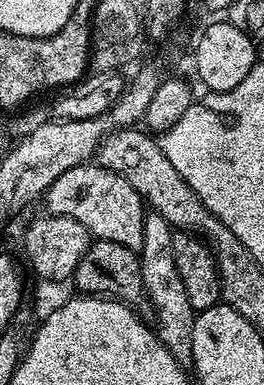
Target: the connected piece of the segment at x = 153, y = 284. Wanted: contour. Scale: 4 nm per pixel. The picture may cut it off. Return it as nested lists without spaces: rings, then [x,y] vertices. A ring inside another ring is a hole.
[[[147,212],[144,219],[144,243],[138,253],[138,262],[140,275],[144,279],[144,291],[154,308],[154,321],[160,343],[164,343],[170,354],[186,367],[192,362],[192,327],[196,310],[192,303],[188,303],[188,294],[184,292],[180,271],[176,271],[176,255],[172,255],[175,232],[174,226],[168,223],[168,219],[164,219],[164,215]]]

